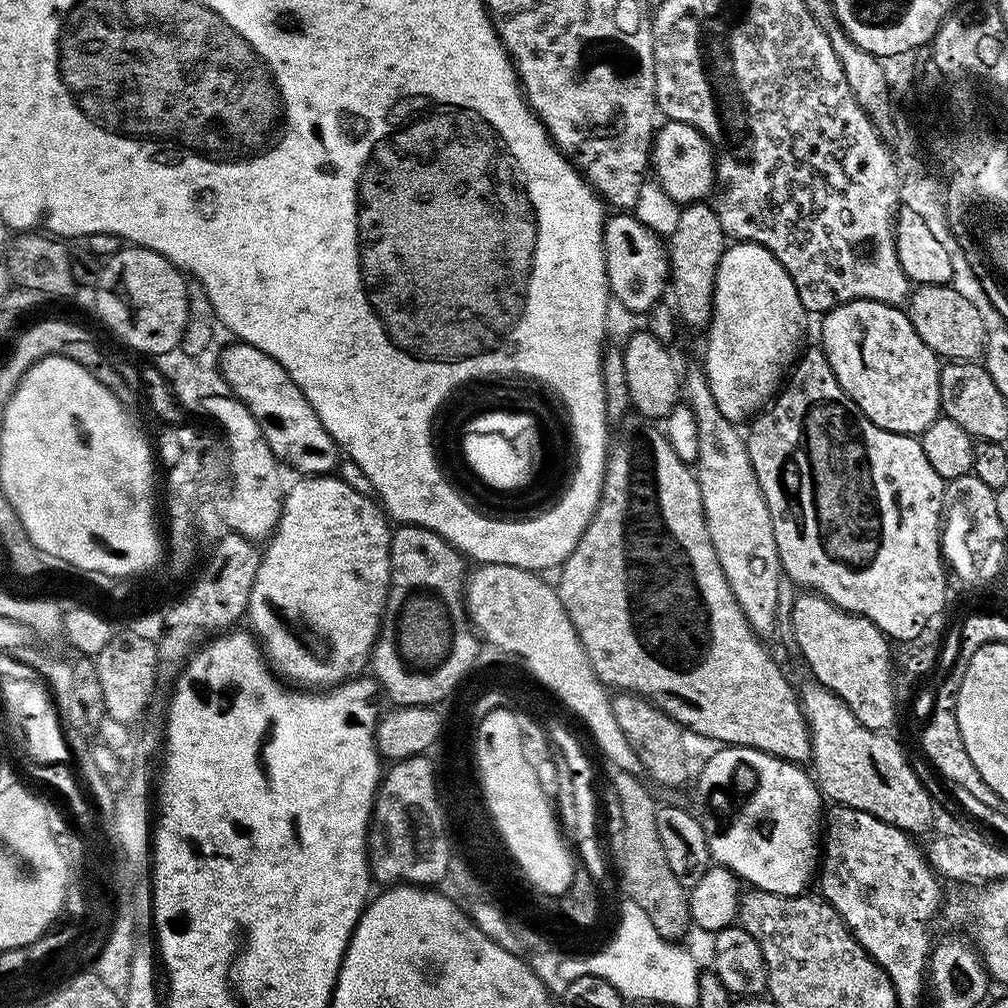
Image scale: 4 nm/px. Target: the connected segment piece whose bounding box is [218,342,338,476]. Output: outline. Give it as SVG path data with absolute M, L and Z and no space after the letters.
M232 342L220 356L218 371L228 384L231 395L250 410L281 465L289 464L296 474L306 476L322 476L337 471L336 443L322 426L314 406L306 402L306 394L298 390L298 382L294 382L287 370L270 358L270 354L262 354L262 350L243 342Z

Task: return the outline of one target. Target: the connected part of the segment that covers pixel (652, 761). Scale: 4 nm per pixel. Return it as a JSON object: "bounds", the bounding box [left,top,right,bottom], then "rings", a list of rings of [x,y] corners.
{"bounds":[611,692,689,788],"rings":[[[620,692],[613,695],[611,701],[614,718],[618,720],[618,726],[622,726],[622,734],[626,734],[634,754],[638,754],[641,769],[668,788],[676,788],[687,780],[689,783],[688,752],[684,749],[686,732],[679,722],[634,692]]]}

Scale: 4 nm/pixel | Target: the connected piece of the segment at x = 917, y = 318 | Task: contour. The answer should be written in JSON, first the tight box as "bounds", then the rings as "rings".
{"bounds":[906,283,989,361],"rings":[[[951,283],[921,284],[911,293],[906,304],[906,311],[914,330],[945,361],[979,361],[984,354],[984,342],[989,329],[984,328],[985,313],[976,309],[967,298],[962,298]]]}

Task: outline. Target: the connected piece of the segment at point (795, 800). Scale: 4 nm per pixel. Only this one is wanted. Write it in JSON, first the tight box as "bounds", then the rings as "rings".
{"bounds":[694,746,822,896],"rings":[[[720,746],[715,749],[717,752],[713,754],[712,757],[709,758],[708,761],[705,762],[704,765],[700,768],[700,773],[695,773],[694,776],[694,784],[696,780],[696,800],[700,803],[700,812],[698,811],[698,819],[701,824],[704,826],[704,833],[706,834],[706,842],[708,843],[708,849],[710,850],[710,854],[712,855],[712,860],[715,861],[717,865],[721,868],[729,868],[737,878],[739,878],[745,885],[751,886],[753,889],[759,890],[761,892],[773,892],[774,894],[782,894],[783,896],[798,896],[801,895],[805,891],[804,888],[808,883],[813,883],[814,877],[818,872],[818,861],[822,855],[822,808],[820,812],[820,800],[822,801],[822,793],[820,789],[817,787],[817,781],[813,779],[811,775],[807,772],[804,773],[805,770],[801,765],[791,764],[789,760],[780,760],[776,756],[771,756],[770,754],[766,754],[765,752],[758,751],[757,748],[738,748],[735,746]]]}

